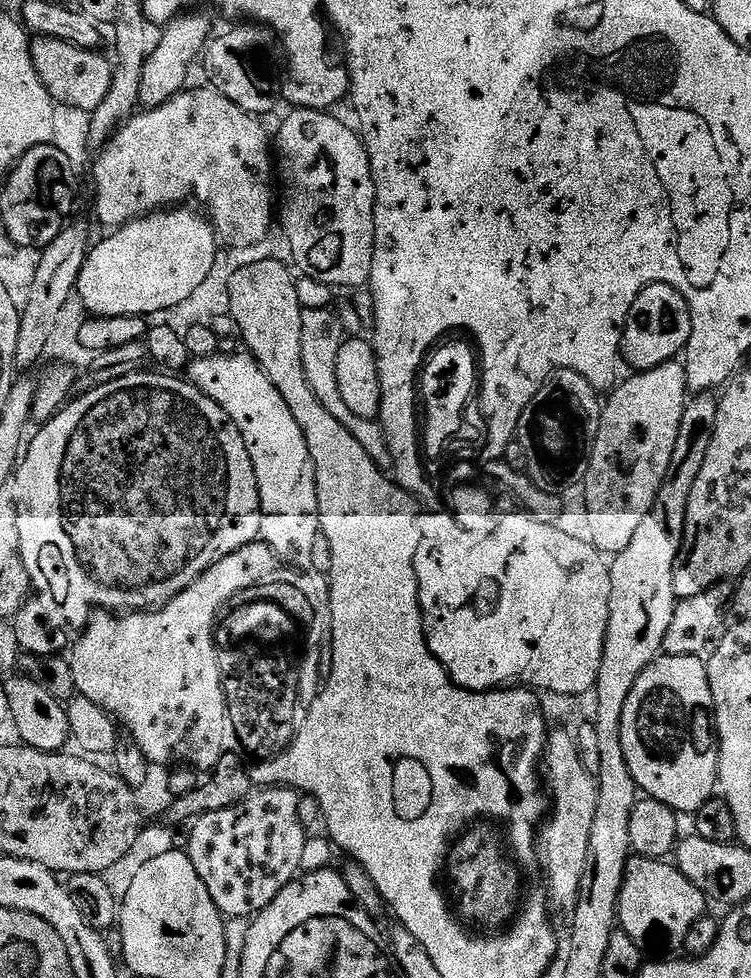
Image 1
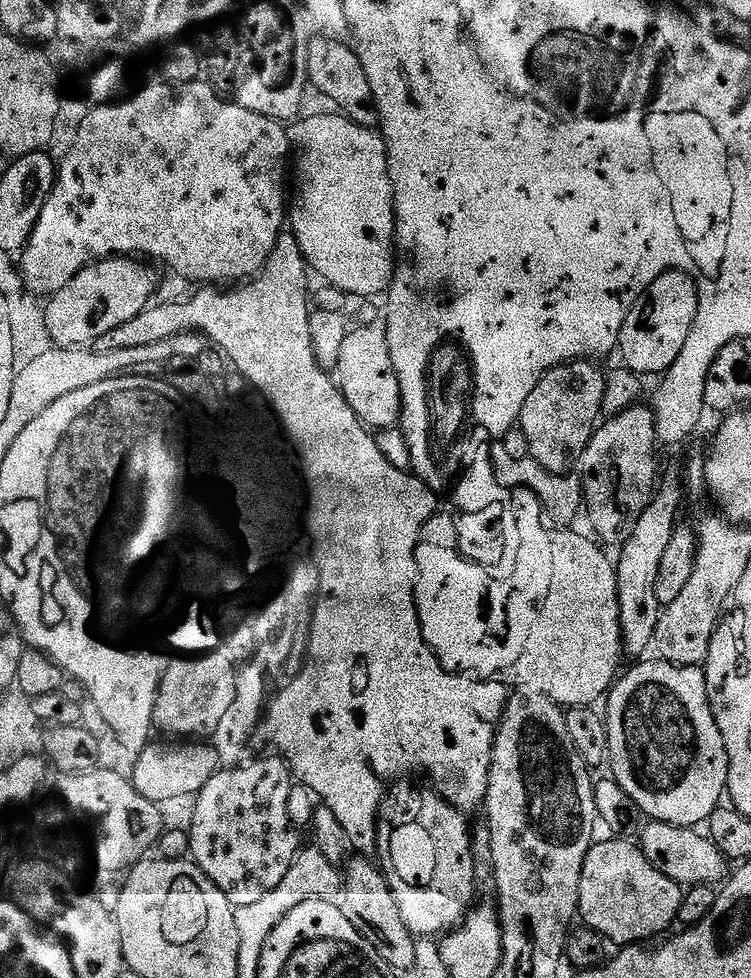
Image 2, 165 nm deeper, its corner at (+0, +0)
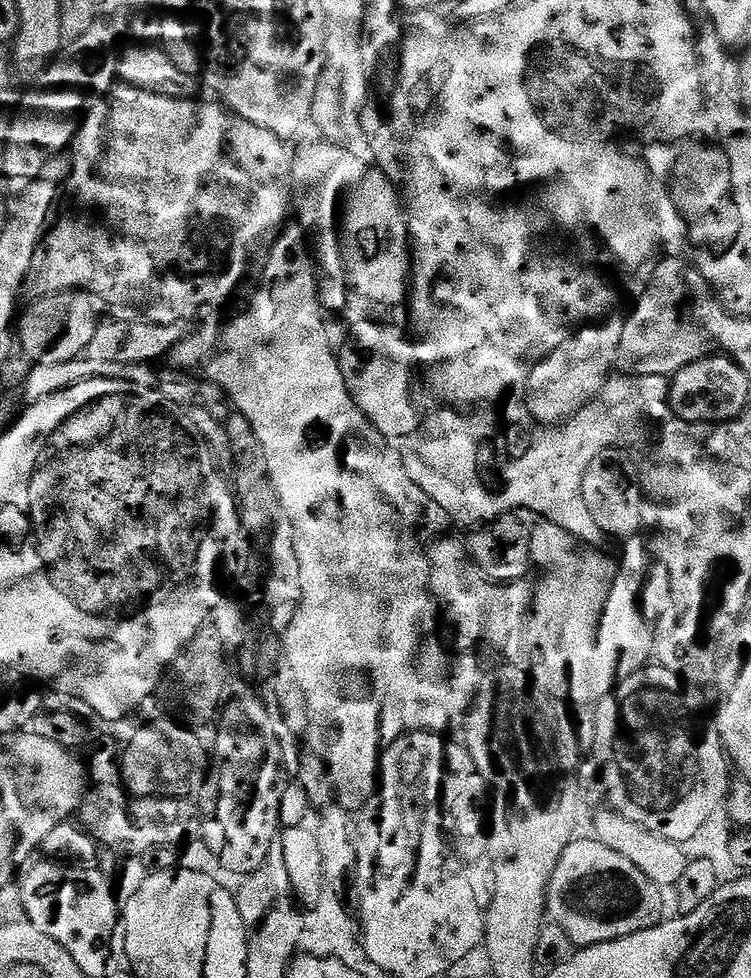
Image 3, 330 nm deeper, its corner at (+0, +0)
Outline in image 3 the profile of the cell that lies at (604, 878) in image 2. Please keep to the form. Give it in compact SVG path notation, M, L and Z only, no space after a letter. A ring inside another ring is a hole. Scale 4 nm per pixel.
M577 838L568 845L548 883L546 916L572 939L576 946L601 944L642 930L665 919L664 896L659 884L650 882L634 862L622 858L595 838Z

